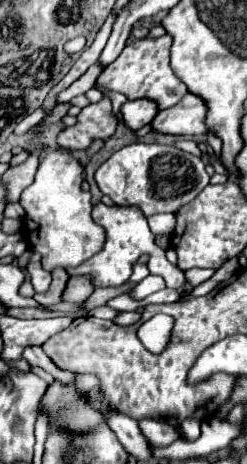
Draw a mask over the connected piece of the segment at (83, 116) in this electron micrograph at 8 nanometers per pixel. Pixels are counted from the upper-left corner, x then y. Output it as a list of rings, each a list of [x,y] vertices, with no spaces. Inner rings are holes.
[[[105,95],[100,102],[81,109],[77,115],[77,123],[65,127],[57,135],[57,145],[65,151],[87,149],[95,139],[107,141],[115,133],[117,124],[111,100]]]

